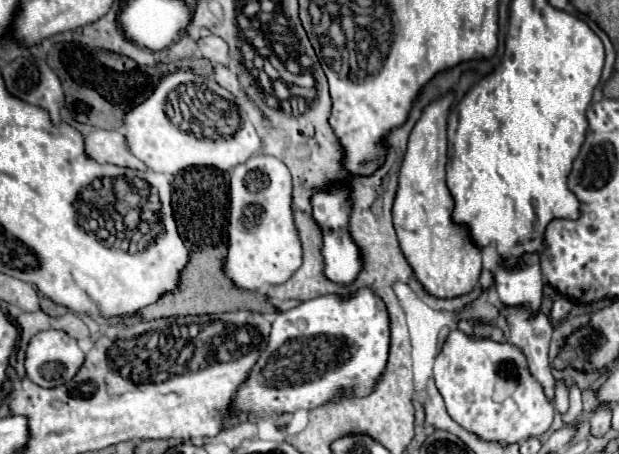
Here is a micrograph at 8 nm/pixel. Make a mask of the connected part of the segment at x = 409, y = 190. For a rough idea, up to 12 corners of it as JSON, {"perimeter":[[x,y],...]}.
{"perimeter":[[424,109],[400,167],[394,229],[426,293],[480,279],[480,249],[452,223],[446,119]]}

